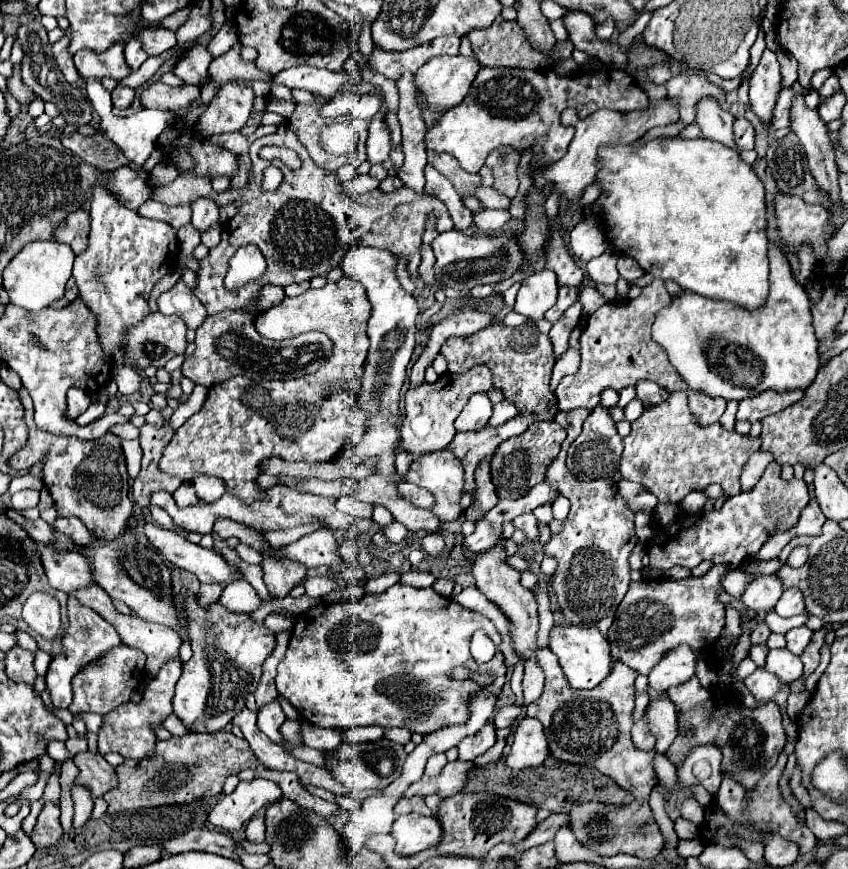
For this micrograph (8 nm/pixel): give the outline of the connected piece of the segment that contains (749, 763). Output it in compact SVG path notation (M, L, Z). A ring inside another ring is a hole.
M717 688L717 694L713 698L713 710L709 712L705 706L693 706L691 710L679 712L679 734L675 742L665 752L667 758L675 766L683 766L683 758L693 750L693 746L701 744L715 744L719 746L723 754L721 772L735 778L745 790L753 790L755 782L775 766L783 744L785 744L785 730L781 724L781 710L775 702L767 702L759 708L747 708L743 704L729 704L729 698L725 700L725 690ZM685 728L693 728L693 732L685 732Z

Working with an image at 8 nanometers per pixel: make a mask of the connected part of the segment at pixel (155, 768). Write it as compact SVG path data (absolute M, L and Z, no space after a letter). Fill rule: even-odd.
M225 730L215 734L185 734L171 736L169 740L157 740L155 754L151 758L143 758L143 762L125 760L115 768L119 786L103 796L107 802L107 816L165 804L189 804L197 798L203 798L207 792L209 796L217 796L223 792L227 776L257 766L259 760L255 754L251 754L247 740Z

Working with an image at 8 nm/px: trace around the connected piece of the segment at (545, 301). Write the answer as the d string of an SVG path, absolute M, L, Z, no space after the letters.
M551 270L531 274L521 282L513 310L533 320L541 320L543 314L557 302L557 278Z

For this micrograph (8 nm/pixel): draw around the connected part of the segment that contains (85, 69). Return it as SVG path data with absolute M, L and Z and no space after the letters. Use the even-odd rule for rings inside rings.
M115 42L115 46L109 46L103 54L95 54L93 50L81 50L73 58L81 78L109 76L113 80L121 80L131 74L131 68L123 58L123 44L119 42Z

